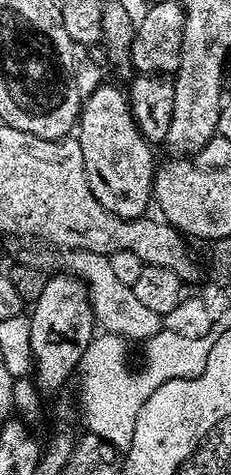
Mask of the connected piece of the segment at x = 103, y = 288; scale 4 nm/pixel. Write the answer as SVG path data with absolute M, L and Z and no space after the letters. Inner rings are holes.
M76 251L71 254L71 257L70 272L73 277L79 277L88 289L88 302L92 305L96 325L101 330L117 333L119 337L129 342L137 341L137 343L143 343L160 332L161 314L150 311L150 307L146 307L146 303L142 303L138 300L138 295L134 295L132 286L122 283L122 279L118 279L118 275L110 271L110 263L105 254Z

